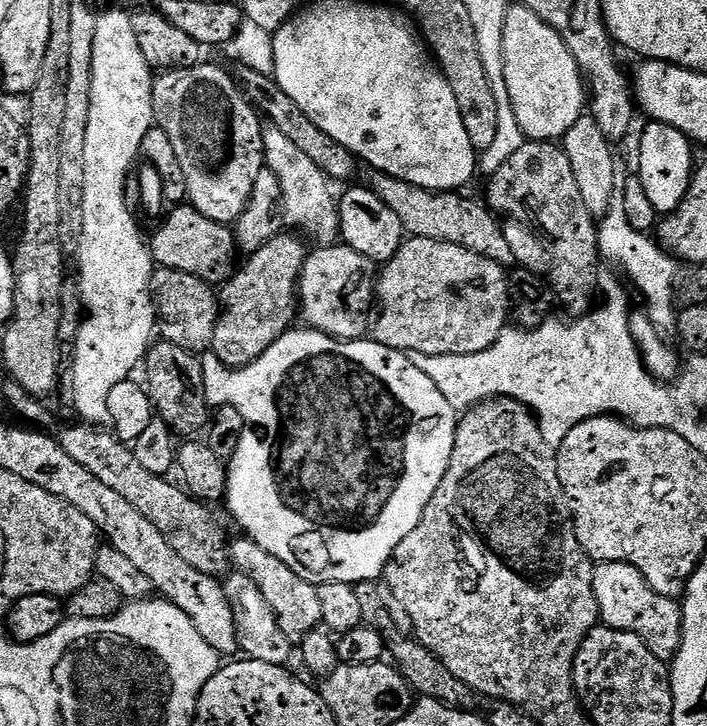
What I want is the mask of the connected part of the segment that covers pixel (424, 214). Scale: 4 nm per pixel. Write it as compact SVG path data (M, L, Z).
M373 171L372 177L366 180L367 187L372 189L402 222L405 233L409 237L430 238L434 242L450 242L452 246L462 246L466 250L474 250L474 254L482 254L494 262L498 262L506 270L517 267L516 259L510 245L506 243L503 223L497 213L487 203L471 200L468 196L460 196L459 191L435 192L422 186L414 186L410 182L402 182L402 178L394 178L385 172Z

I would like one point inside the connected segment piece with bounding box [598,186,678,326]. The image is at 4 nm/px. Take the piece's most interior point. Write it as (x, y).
(649, 268)

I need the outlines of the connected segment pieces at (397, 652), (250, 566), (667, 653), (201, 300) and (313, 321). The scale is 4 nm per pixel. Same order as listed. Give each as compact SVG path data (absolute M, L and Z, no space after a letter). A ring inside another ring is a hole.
M367 580L354 586L357 599L360 600L360 606L364 624L367 627L376 627L382 633L389 655L397 664L397 667L404 675L404 679L412 686L413 691L429 700L441 701L451 708L467 709L472 705L474 693L464 682L450 674L450 670L445 664L434 655L434 653L420 643L415 637L400 632L394 626L394 620L388 610L387 599L383 587L377 582ZM383 592L383 594L382 594Z
M247 538L239 539L233 539L230 544L235 571L245 572L262 590L262 596L266 598L266 602L270 602L270 610L274 610L278 624L282 626L282 634L286 634L286 638L294 646L299 646L306 634L324 623L317 585L311 584L306 578L298 578L298 574L294 574L290 566L274 558L274 554L262 550L258 542Z
M622 562L597 563L594 568L594 598L598 602L600 620L614 630L638 634L650 646L653 654L662 661L671 662L676 658L676 651L684 637L684 613L681 605L673 597L655 592L646 582L646 578L634 566Z
M160 268L152 274L152 299L158 317L158 332L163 339L174 346L182 346L182 350L204 354L211 349L214 338L214 326L218 326L220 317L220 298L217 289L202 278L194 278L194 274L182 274L182 270Z
M336 242L331 246L313 247L300 271L298 312L302 320L304 316L303 323L335 340L361 339L370 328L377 279L378 265L347 244Z

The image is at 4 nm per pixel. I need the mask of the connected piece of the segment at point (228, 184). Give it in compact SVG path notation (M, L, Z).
M207 62L195 64L193 68L161 71L152 81L152 114L158 127L166 130L178 153L178 162L182 162L182 174L186 174L187 203L214 222L235 225L254 194L258 174L266 165L262 116L248 101L233 73L231 76L226 69Z

